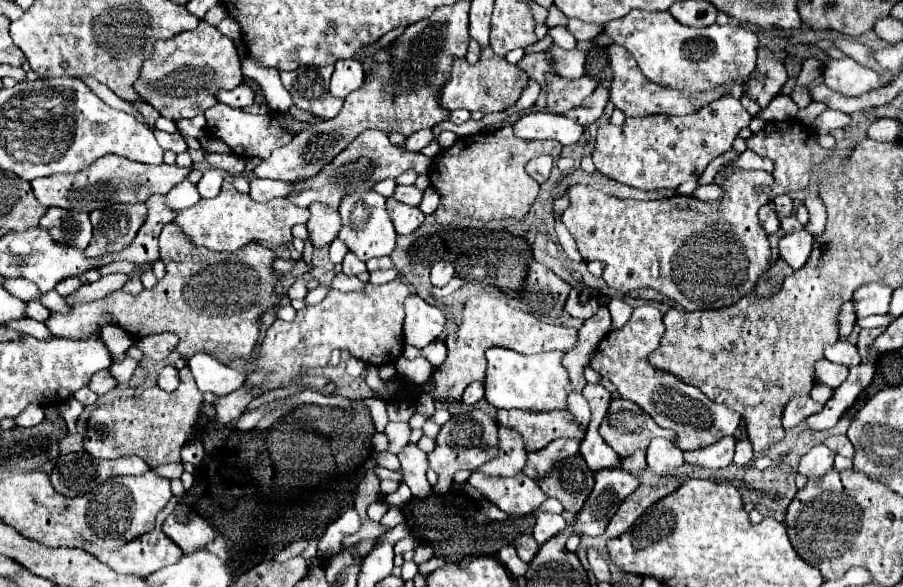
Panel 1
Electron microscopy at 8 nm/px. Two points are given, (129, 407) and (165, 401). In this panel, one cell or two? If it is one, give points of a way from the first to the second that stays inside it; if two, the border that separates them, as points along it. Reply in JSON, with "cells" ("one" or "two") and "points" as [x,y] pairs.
{"cells":"one","points":[[146,404]]}

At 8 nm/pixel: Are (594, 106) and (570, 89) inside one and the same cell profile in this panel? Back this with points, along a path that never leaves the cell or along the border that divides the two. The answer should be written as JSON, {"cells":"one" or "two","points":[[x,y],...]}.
{"cells":"two","points":[[565,115],[566,112],[582,106],[599,85]]}

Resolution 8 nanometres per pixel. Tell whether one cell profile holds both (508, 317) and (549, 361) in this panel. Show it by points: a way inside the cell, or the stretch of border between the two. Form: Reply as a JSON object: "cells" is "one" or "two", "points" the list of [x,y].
{"cells":"two","points":[[484,381],[487,370],[485,353],[490,348],[504,347],[525,355],[556,350],[565,353]]}

